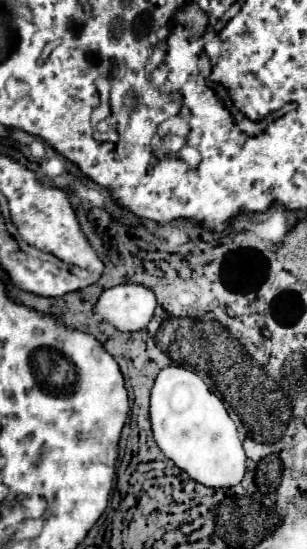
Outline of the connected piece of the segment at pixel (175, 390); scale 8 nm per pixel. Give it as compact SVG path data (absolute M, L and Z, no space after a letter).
M172 365L158 373L150 395L150 421L162 453L194 481L206 487L234 487L242 481L246 455L236 425L222 401L192 369Z

